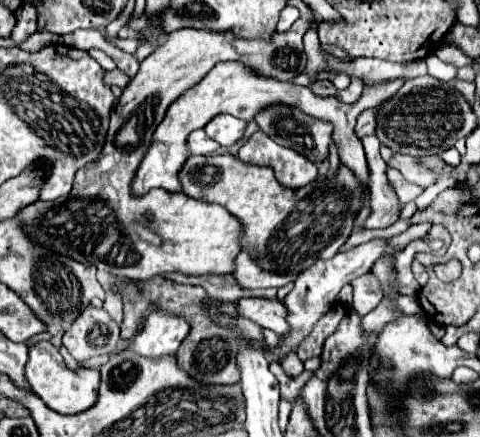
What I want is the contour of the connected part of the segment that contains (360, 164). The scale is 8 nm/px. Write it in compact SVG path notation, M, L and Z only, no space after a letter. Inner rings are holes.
M217 63L197 85L193 85L179 99L175 99L173 105L169 105L165 119L159 123L159 127L153 133L151 147L147 149L139 169L135 171L135 177L131 181L131 193L135 197L139 197L155 187L165 189L169 193L181 191L179 171L181 171L181 165L185 165L185 161L189 159L189 149L187 149L189 133L195 129L203 129L219 113L227 113L227 115L235 115L243 121L251 121L253 115L259 113L261 109L265 109L269 103L289 103L289 105L299 107L303 113L309 113L309 115L323 119L323 121L331 121L333 123L333 137L339 145L341 163L345 163L355 173L355 177L367 185L369 183L369 169L367 169L363 145L353 133L355 119L365 109L373 109L381 101L389 99L403 83L405 81L399 79L399 81L383 81L381 85L369 85L369 87L365 87L363 95L359 97L359 101L355 105L345 105L345 103L339 103L335 97L321 99L321 97L313 95L313 91L309 87L301 87L301 85L293 85L293 83L285 83L285 81L277 81L277 79L269 79L269 77L257 77L255 73L245 69L245 65L241 65L241 63Z

